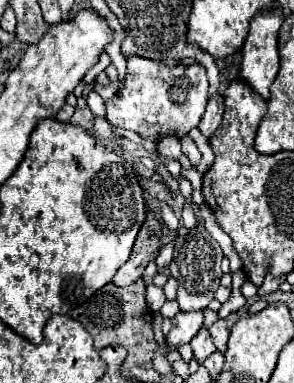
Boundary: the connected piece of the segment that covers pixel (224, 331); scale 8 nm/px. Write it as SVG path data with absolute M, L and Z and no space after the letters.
M232 313L228 319L218 319L212 327L210 327L210 335L212 335L212 341L216 345L216 349L220 353L226 351L226 343L228 343L228 337L230 337L230 329L232 325L238 321L238 313Z

